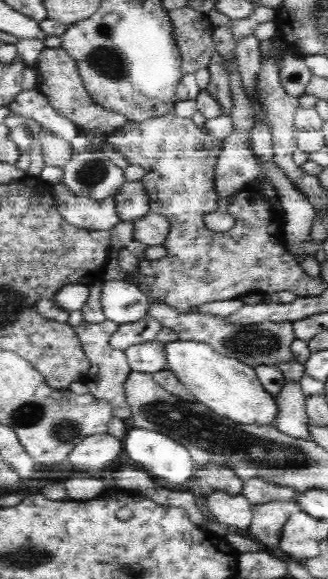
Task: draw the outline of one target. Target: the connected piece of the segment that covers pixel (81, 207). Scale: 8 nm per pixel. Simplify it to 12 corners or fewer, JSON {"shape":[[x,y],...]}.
{"shape":[[51,187],[59,212],[79,228],[109,231],[121,222],[113,197],[76,196]]}

